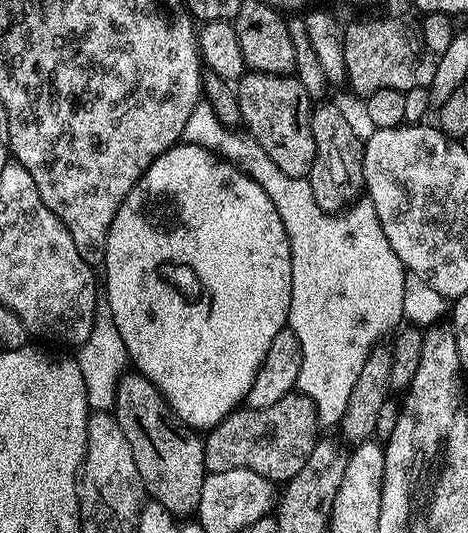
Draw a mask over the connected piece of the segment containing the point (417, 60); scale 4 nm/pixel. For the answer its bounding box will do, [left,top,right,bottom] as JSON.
[341,16,434,98]

